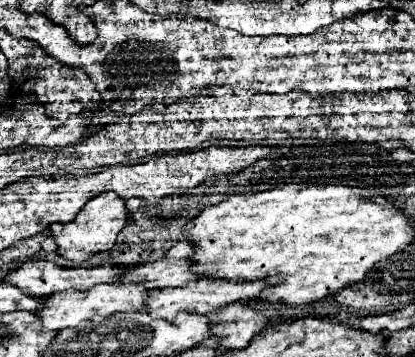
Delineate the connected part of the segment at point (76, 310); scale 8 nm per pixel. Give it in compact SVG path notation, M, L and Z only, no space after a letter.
M114 283L114 285L94 285L94 289L90 291L62 291L62 293L54 293L48 297L48 303L36 311L38 317L42 317L42 325L46 329L66 329L66 327L76 327L82 321L90 321L92 317L108 317L116 311L124 311L124 313L136 313L136 311L146 311L146 293L150 293L146 289L146 285L142 283L134 283L134 285L122 285L122 283Z

